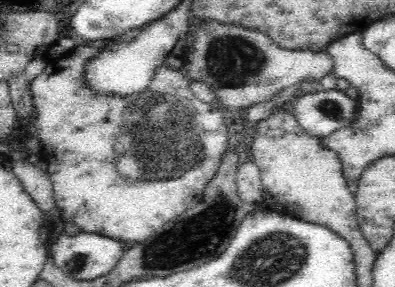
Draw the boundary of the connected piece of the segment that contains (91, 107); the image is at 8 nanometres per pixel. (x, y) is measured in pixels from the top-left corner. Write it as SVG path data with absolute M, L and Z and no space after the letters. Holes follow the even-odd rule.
M86 43L84 46L78 44L76 48L66 57L58 61L49 61L44 72L40 74L31 83L31 92L33 96L33 106L35 109L32 119L33 133L37 138L44 142L44 148L40 156L48 162L50 181L52 182L52 197L54 197L55 206L61 210L61 219L74 222L80 230L86 232L112 237L119 240L125 246L146 240L158 232L169 220L180 216L188 209L194 208L203 199L203 191L210 179L220 168L221 160L224 158L225 150L228 149L228 126L225 122L225 116L218 108L218 104L206 104L198 100L190 90L189 80L182 76L171 66L161 66L154 73L152 84L144 89L144 92L135 92L130 96L118 97L112 94L93 93L87 88L86 84L86 66L88 62L99 52L94 43ZM138 158L152 158L152 166L136 166Z

